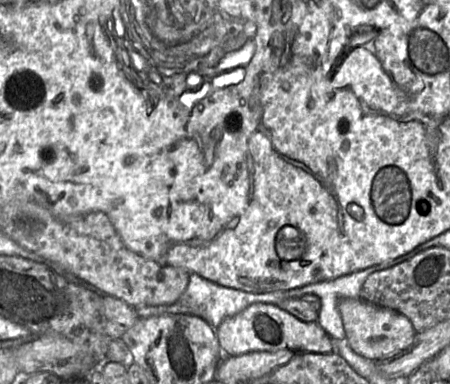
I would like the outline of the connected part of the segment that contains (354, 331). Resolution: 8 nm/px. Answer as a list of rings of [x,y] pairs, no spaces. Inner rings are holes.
[[[341,298],[338,310],[350,347],[357,354],[371,360],[385,359],[400,353],[411,345],[416,335],[412,322],[404,314],[360,298]]]

